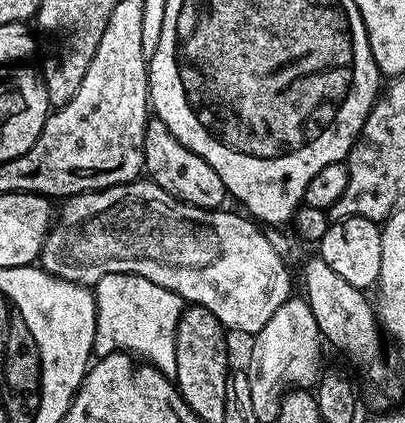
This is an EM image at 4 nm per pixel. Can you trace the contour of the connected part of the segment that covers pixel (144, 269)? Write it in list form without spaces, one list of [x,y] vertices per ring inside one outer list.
[[[138,177],[132,183],[104,187],[102,191],[88,191],[82,195],[71,195],[62,203],[65,204],[59,207],[59,214],[50,226],[49,235],[43,241],[43,249],[39,256],[41,270],[49,275],[54,275],[56,279],[66,279],[69,283],[82,285],[96,285],[98,281],[111,273],[127,273],[128,275],[147,277],[147,281],[155,281],[155,285],[163,285],[163,289],[171,289],[171,293],[178,295],[186,304],[211,309],[211,313],[215,313],[215,317],[226,332],[242,331],[243,334],[249,335],[248,337],[257,336],[263,329],[263,325],[267,325],[267,321],[271,321],[271,317],[275,317],[275,313],[279,313],[281,306],[294,294],[293,279],[289,276],[289,267],[285,264],[284,257],[277,252],[276,245],[260,231],[262,228],[252,218],[246,217],[244,214],[241,214],[242,216],[236,215],[235,212],[229,211],[230,209],[208,211],[207,209],[199,209],[195,205],[187,205],[187,201],[179,201],[175,197],[171,197],[171,193],[167,193],[167,189],[163,189],[158,183],[145,177]]]

